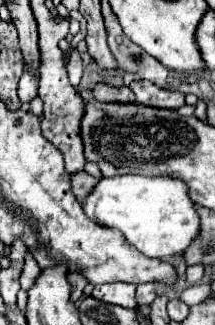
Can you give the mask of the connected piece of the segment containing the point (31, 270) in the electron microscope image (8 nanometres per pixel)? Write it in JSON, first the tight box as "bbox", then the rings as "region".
{"bbox":[19,253,41,291],"region":[[[27,253],[27,257],[25,257],[25,265],[23,265],[23,273],[21,273],[21,277],[19,277],[21,289],[23,289],[23,291],[31,289],[31,287],[33,287],[35,277],[39,277],[39,273],[41,273],[41,269],[37,267],[35,259],[31,257],[31,253]]]}

